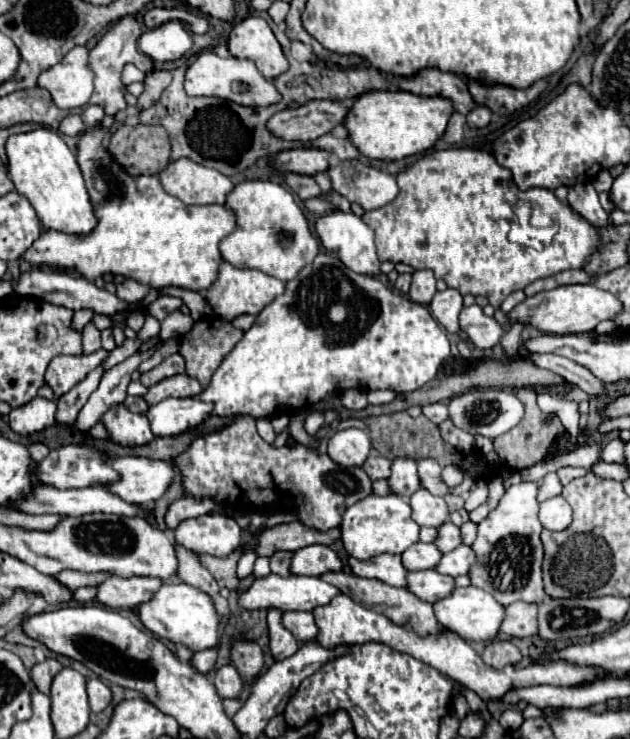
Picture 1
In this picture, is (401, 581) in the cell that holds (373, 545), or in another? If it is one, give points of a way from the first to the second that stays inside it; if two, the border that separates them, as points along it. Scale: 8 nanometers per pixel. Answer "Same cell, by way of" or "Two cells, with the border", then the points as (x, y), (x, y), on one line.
Two cells, with the border (350, 558), (366, 561), (367, 559), (377, 557), (377, 555), (400, 554)

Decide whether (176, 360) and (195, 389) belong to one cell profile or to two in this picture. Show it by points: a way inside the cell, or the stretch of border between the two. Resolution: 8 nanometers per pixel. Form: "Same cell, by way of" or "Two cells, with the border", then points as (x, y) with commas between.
Two cells, with the border (148, 388), (156, 385), (159, 381), (163, 381), (163, 379), (186, 374)

